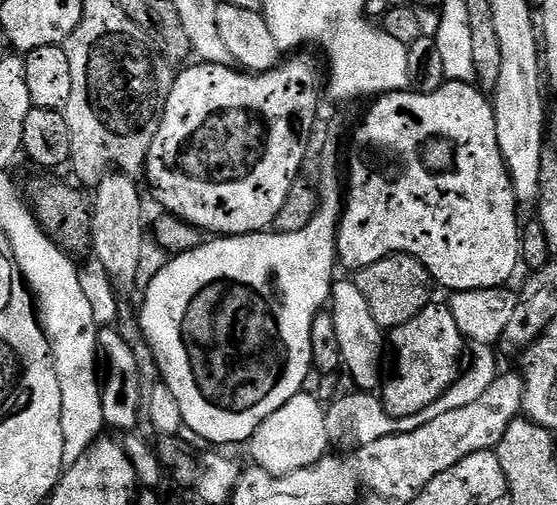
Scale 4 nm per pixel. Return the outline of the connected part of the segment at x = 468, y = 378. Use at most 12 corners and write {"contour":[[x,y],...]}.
{"contour":[[490,344],[474,345],[447,395],[394,420],[382,399],[355,390],[326,409],[328,437],[362,446],[417,430],[469,406],[501,368]]}

